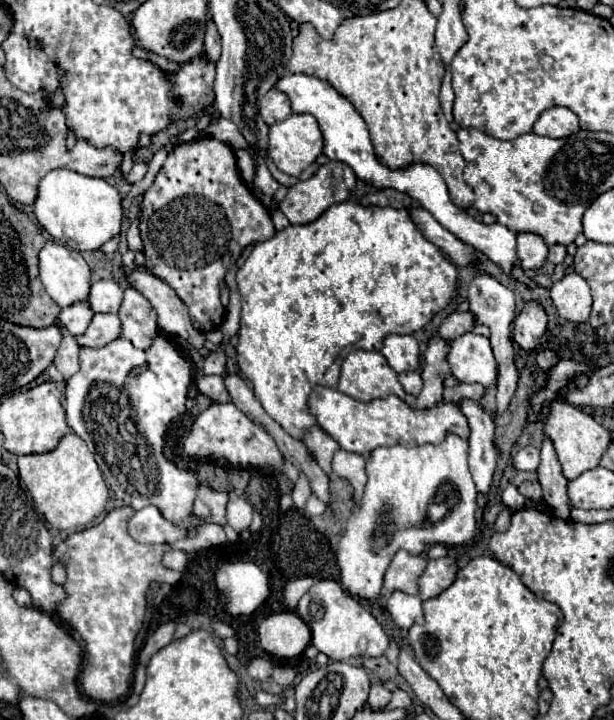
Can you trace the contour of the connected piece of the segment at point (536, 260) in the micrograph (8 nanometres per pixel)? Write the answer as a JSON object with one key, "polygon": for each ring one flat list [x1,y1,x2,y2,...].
{"polygon":[[521,232,517,236,517,254,521,258,521,268,523,270,539,270,545,260,547,260,547,250,549,246,543,242,539,234,531,232]]}

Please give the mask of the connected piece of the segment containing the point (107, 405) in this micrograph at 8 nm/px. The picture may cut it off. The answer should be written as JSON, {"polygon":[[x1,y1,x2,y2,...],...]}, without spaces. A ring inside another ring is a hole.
{"polygon":[[157,336,157,340,147,352,137,350,131,342,119,338,103,348,81,348,79,362,81,370,67,382,65,388,65,410,69,428,89,444,107,484,113,488,115,496,123,500,123,504,131,506,133,510,141,510,153,504,159,508,163,518,175,522,175,526,183,526,189,538,195,536,201,528,197,522,191,520,199,480,193,472,179,470,163,454,163,434,167,430,167,424,175,416,181,416,185,412,185,400,192,384,191,366,163,336],[137,364,149,364,149,370,135,378,129,372]]}

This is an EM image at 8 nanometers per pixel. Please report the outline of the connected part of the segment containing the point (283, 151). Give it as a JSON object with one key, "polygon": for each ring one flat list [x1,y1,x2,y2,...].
{"polygon":[[291,114,269,130,269,158,289,176,299,176,321,152,323,136,311,114]]}

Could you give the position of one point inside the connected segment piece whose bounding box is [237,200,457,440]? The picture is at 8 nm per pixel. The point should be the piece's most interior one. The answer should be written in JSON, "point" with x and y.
{"point":[311,294]}

